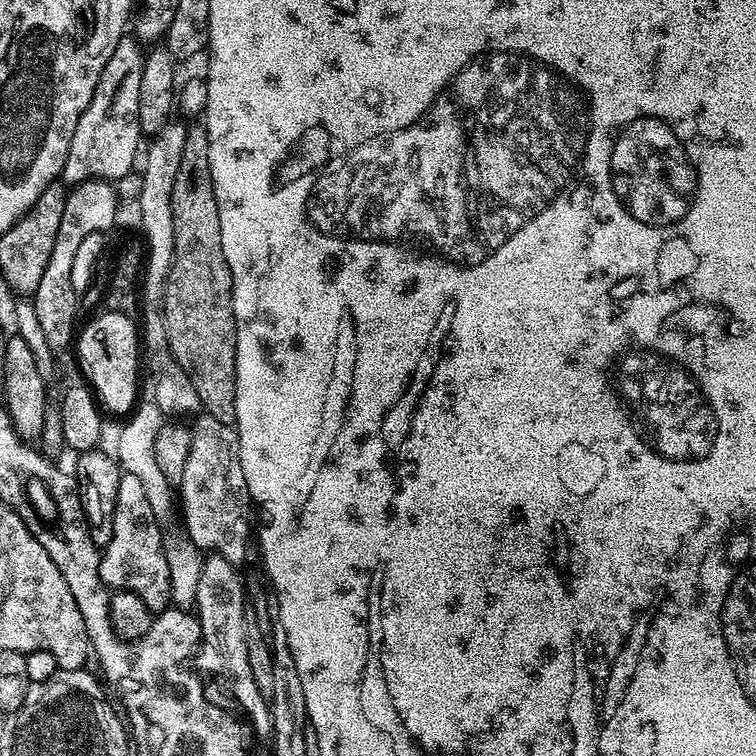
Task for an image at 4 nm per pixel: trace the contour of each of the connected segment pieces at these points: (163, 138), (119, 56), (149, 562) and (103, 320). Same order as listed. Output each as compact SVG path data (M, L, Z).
M172 118L155 132L147 141L142 152L142 190L138 207L140 207L140 224L144 227L146 243L146 276L156 282L168 277L174 254L174 210L172 195L174 194L174 174L178 174L178 166L182 163L182 149L186 143L188 124L183 119Z
M125 34L114 46L114 54L110 54L110 62L102 70L102 78L98 78L98 86L94 90L94 98L90 106L78 118L78 126L74 130L74 138L70 138L70 150L66 154L62 180L65 185L75 186L84 180L107 180L115 182L138 164L138 153L142 148L142 133L138 122L138 93L142 83L142 66L145 49L135 35Z
M124 472L118 482L118 498L112 511L112 537L100 558L100 577L109 589L124 589L138 595L153 614L169 607L172 598L166 543L160 537L160 524L156 520L159 520L158 514L146 498L142 481Z
M107 310L101 311L101 316L96 316L88 325L81 327L78 332L78 339L75 341L74 349L80 355L80 368L84 371L83 379L86 381L87 387L91 388L97 401L102 405L103 411L105 413L113 412L116 416L121 416L121 418L127 417L129 413L137 407L138 399L136 400L136 383L140 380L140 340L136 337L136 320L131 316L123 316L117 312L109 312Z

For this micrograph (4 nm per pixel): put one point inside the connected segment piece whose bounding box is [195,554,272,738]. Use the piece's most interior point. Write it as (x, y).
(221, 599)

